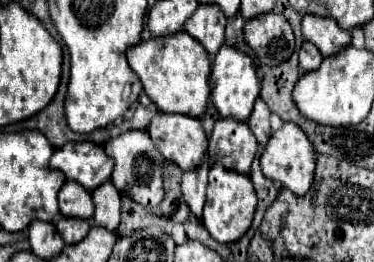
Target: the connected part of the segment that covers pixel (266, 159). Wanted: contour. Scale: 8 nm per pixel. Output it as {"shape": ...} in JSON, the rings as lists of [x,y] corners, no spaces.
{"shape":[[[283,123],[283,127],[271,135],[261,155],[261,169],[271,181],[279,181],[295,195],[305,195],[315,175],[315,149],[307,135],[303,133],[303,129],[299,129],[295,123]]]}

